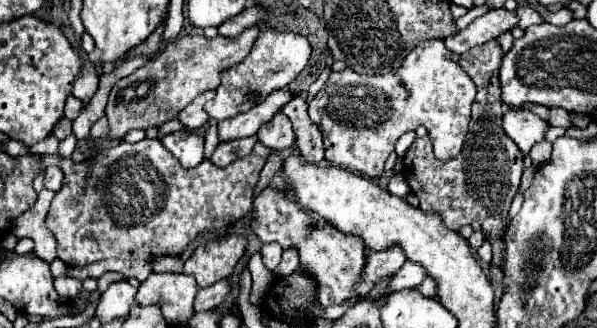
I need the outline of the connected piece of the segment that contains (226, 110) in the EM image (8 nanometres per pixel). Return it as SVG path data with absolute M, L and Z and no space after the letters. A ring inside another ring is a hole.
M261 29L247 59L243 59L243 63L237 63L235 67L229 67L227 71L223 71L221 85L217 87L217 97L213 101L205 103L209 117L217 119L217 121L235 117L237 113L245 113L251 107L259 105L269 93L287 87L291 81L295 81L295 77L309 63L311 51L313 51L311 43L303 35L281 33L275 29Z

